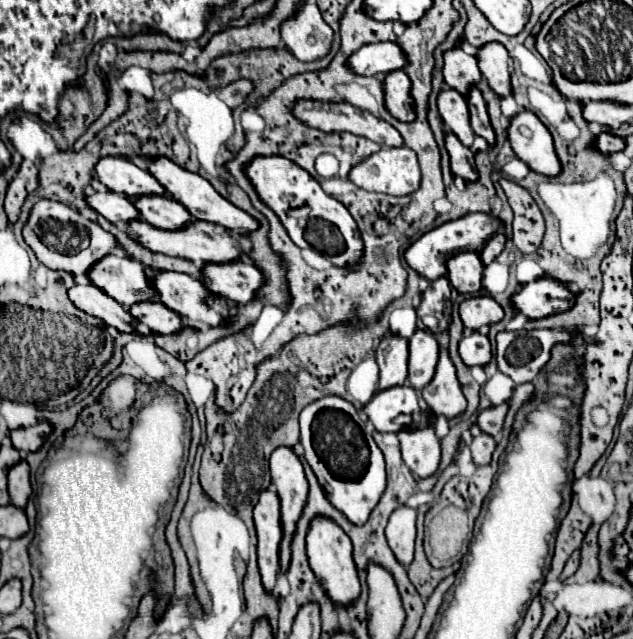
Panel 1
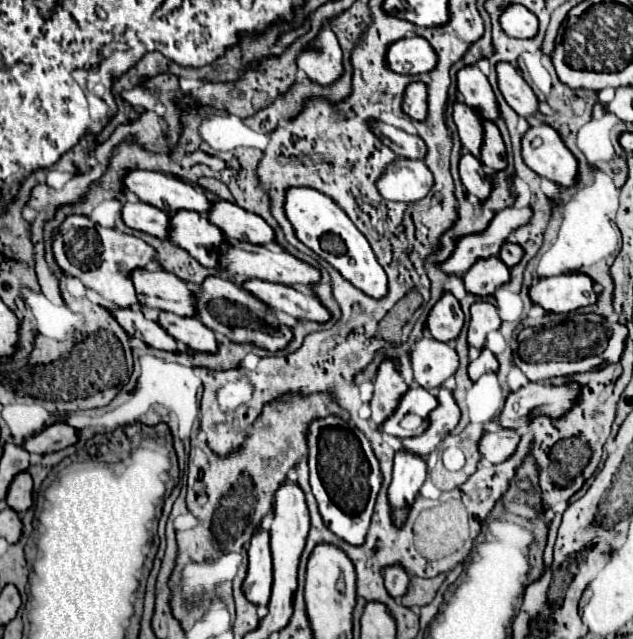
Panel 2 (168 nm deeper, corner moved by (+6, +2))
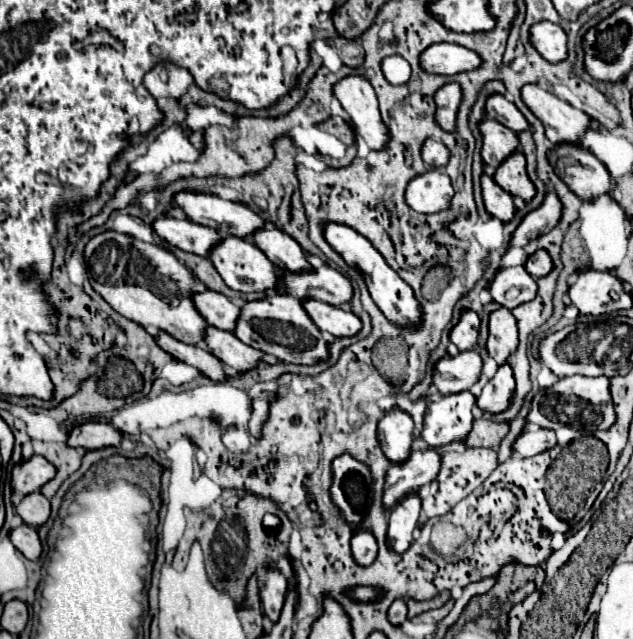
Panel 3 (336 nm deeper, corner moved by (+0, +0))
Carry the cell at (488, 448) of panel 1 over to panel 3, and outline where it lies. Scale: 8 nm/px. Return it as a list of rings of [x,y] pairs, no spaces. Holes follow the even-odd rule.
[[[524,424],[522,432],[512,442],[512,454],[530,458],[546,448],[552,448],[552,446],[556,446],[556,436],[552,430],[544,430],[534,424]]]

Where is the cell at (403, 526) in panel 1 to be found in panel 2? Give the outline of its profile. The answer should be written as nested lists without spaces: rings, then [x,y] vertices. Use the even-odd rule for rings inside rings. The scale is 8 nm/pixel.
[[[388,566],[384,572],[386,590],[392,598],[402,598],[408,590],[408,574],[402,566]]]

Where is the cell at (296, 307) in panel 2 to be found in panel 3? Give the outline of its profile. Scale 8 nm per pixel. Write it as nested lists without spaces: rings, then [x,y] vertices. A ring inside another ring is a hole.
[[[304,300],[302,302],[304,310],[308,312],[308,316],[312,318],[312,322],[322,330],[322,332],[330,332],[332,336],[352,336],[360,330],[362,322],[348,310],[324,304],[320,300]]]

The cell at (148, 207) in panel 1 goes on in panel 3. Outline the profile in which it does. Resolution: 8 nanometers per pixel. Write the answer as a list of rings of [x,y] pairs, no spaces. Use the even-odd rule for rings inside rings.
[[[224,236],[224,240],[220,240],[220,244],[216,244],[216,248],[212,248],[212,252],[208,252],[206,258],[212,260],[214,268],[232,290],[258,292],[266,288],[276,288],[278,284],[278,268],[250,240],[240,240],[238,236]]]

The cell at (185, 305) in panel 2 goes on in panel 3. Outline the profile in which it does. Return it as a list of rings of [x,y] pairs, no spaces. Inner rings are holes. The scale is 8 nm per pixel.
[[[194,290],[192,302],[196,304],[196,310],[210,326],[216,326],[220,330],[234,330],[236,318],[240,314],[240,306],[230,302],[226,296],[212,292],[212,290]]]

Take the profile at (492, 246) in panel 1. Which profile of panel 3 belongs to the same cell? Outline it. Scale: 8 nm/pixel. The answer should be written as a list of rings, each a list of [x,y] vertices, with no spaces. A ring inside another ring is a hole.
[[[536,250],[534,254],[528,256],[524,268],[526,268],[526,272],[528,272],[532,278],[546,276],[546,274],[552,270],[552,260],[550,260],[550,256],[548,256],[546,250]]]

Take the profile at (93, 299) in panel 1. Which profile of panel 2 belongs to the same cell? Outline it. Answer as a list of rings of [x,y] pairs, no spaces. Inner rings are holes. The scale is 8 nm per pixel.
[[[116,310],[112,314],[130,336],[140,338],[152,348],[160,348],[166,352],[180,352],[178,342],[160,324],[144,318],[142,310]]]

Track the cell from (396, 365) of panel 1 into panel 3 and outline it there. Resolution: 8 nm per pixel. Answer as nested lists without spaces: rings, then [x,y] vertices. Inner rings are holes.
[[[394,408],[386,412],[378,424],[378,442],[390,462],[402,462],[408,458],[414,440],[414,422],[408,412]]]

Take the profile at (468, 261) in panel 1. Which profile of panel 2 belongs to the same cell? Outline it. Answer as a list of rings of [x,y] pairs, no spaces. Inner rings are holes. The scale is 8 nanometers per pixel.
[[[488,258],[476,262],[464,274],[464,286],[474,296],[490,296],[502,284],[510,282],[510,270],[500,258]]]

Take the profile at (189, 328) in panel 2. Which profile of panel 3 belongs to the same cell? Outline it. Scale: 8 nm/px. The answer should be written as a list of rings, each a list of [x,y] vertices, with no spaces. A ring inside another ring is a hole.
[[[208,326],[208,332],[204,332],[204,344],[218,360],[222,360],[238,372],[256,368],[262,362],[262,352],[246,346],[232,332],[224,332],[214,326]]]

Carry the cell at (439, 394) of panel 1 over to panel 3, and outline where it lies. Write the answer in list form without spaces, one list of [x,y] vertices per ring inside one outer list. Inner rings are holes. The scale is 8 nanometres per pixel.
[[[438,448],[416,450],[410,454],[404,464],[392,464],[386,476],[386,494],[384,506],[390,510],[406,494],[418,492],[424,484],[430,484],[442,468],[442,454]]]

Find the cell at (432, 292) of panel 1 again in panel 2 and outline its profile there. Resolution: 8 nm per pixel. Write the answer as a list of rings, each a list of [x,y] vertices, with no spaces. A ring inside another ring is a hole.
[[[446,292],[430,310],[428,328],[436,340],[450,342],[460,336],[462,326],[464,326],[464,312],[460,308],[460,302],[450,292]]]

